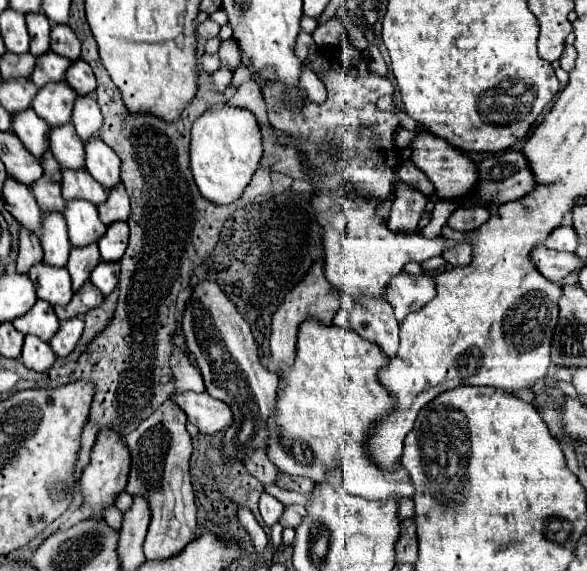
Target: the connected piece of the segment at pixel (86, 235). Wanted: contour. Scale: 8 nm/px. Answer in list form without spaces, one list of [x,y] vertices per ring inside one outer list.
[[[67,201],[65,221],[73,247],[97,243],[107,231],[107,227],[101,225],[97,217],[97,207],[89,205],[89,201]]]

